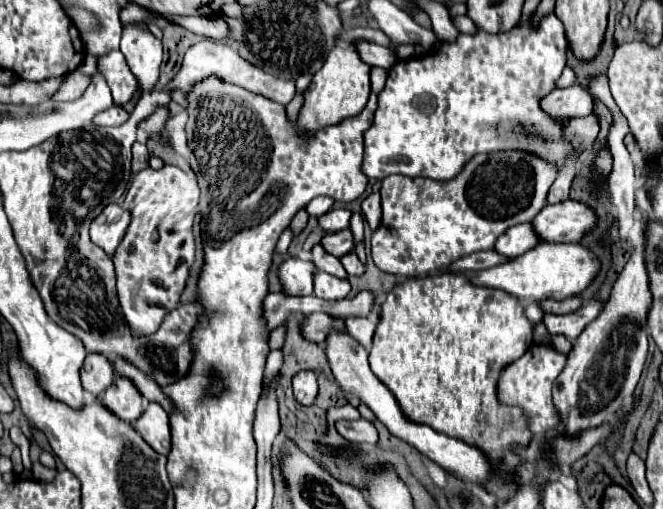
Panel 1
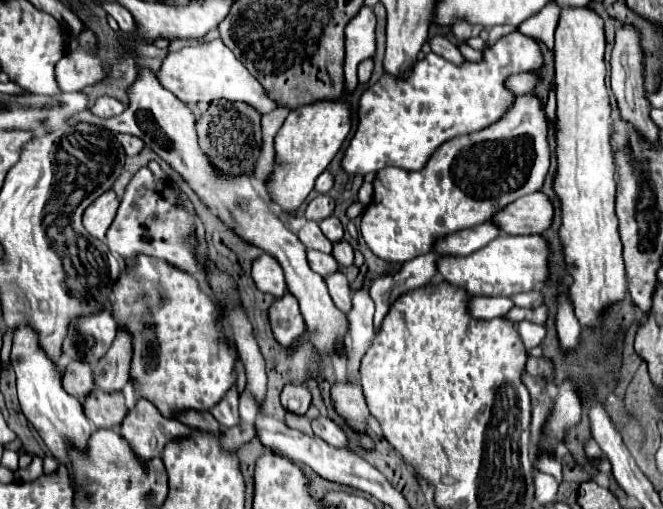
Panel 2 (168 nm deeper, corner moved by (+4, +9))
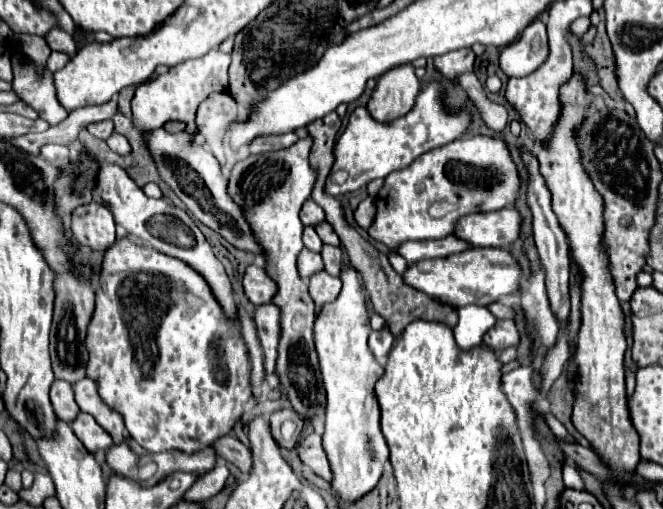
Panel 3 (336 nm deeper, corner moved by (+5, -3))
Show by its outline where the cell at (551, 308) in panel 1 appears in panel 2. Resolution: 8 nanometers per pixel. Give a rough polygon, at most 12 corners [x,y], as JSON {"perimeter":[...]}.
{"perimeter":[[525,292],[511,298],[515,306],[533,308],[543,304],[541,292]]}

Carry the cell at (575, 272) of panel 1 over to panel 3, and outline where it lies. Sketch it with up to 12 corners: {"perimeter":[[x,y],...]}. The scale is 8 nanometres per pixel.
{"perimeter":[[504,248],[424,260],[406,284],[450,306],[518,294],[520,264]]}

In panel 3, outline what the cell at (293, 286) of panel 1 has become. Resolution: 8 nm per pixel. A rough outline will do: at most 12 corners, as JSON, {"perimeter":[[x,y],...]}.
{"perimeter":[[262,264],[244,274],[244,292],[252,304],[274,300],[278,284]]}

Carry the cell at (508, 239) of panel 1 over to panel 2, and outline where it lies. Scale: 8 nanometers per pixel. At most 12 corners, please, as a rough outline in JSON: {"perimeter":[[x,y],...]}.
{"perimeter":[[485,222],[445,236],[433,252],[467,256],[487,246],[501,232]]}

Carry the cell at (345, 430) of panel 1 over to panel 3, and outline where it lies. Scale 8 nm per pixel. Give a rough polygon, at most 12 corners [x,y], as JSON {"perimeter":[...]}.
{"perimeter":[[308,434],[300,458],[324,480],[332,478],[322,436]]}

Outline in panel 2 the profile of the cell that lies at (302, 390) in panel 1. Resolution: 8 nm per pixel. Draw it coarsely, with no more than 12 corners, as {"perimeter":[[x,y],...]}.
{"perimeter":[[285,386],[281,404],[287,412],[303,416],[311,404],[305,386]]}

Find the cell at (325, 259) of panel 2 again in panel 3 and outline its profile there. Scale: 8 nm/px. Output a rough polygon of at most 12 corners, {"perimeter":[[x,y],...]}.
{"perimeter":[[300,252],[298,272],[304,282],[324,270],[320,254]]}

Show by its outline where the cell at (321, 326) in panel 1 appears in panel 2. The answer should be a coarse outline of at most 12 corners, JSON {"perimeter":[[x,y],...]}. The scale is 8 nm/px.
{"perimeter":[[289,292],[271,304],[273,338],[285,348],[305,330]]}

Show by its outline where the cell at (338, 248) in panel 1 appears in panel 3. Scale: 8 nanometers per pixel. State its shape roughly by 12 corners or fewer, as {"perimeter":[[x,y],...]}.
{"perimeter":[[328,222],[316,228],[320,240],[340,246],[340,238]]}

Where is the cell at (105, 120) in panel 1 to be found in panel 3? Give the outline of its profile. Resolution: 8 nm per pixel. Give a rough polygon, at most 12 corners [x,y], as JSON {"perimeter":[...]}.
{"perimeter":[[112,120],[92,122],[86,126],[96,138],[110,138],[114,132]]}

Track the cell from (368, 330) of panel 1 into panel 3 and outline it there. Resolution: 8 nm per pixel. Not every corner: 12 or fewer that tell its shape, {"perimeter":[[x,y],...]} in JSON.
{"perimeter":[[318,272],[310,278],[315,316],[342,290],[342,280]]}

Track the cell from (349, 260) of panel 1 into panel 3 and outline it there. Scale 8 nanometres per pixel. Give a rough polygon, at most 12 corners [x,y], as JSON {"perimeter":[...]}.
{"perimeter":[[324,246],[324,270],[340,276],[344,268],[342,248]]}

